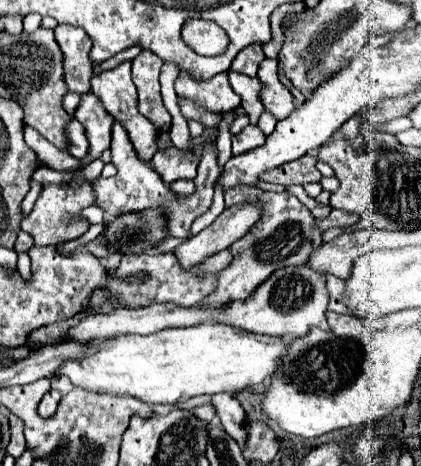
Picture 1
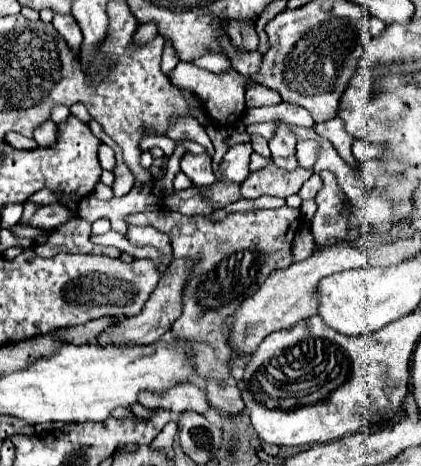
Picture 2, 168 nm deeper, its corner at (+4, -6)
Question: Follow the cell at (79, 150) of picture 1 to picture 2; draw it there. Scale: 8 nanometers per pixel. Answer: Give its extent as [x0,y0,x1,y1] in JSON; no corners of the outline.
[34,120,58,146]

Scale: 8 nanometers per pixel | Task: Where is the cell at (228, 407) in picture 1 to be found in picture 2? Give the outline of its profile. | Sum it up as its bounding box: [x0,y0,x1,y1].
[140,386,212,414]

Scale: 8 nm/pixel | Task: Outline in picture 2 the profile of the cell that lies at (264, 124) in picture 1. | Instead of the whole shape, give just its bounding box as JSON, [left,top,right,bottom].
[250,134,270,156]

